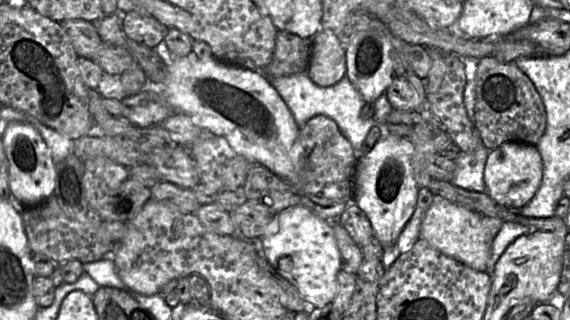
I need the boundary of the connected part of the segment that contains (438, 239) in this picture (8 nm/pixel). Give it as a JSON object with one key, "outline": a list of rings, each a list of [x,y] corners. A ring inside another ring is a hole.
{"outline":[[[434,195],[434,200],[422,221],[420,237],[446,256],[456,259],[474,270],[486,271],[493,238],[490,236],[490,230],[484,226],[483,217],[480,214],[440,195]]]}

